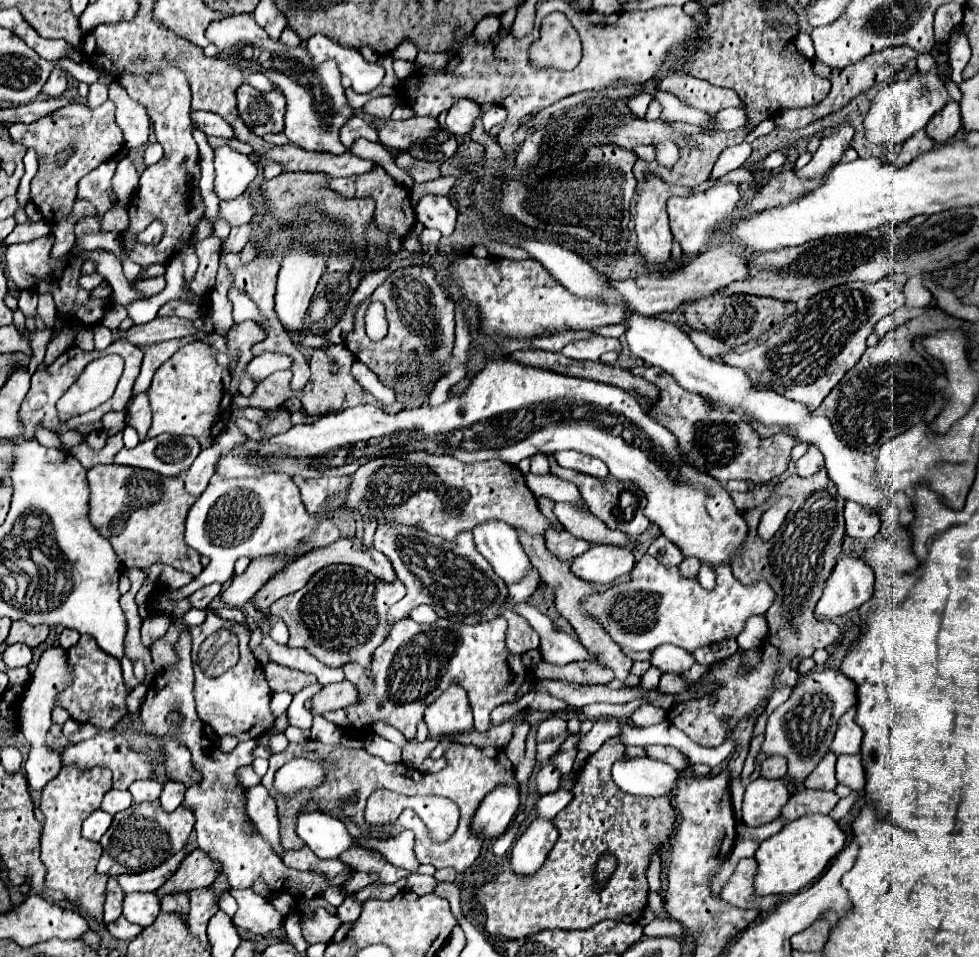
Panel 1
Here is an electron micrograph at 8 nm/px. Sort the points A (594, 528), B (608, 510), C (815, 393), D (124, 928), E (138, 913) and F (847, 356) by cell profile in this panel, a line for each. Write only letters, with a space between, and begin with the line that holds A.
A
B
C F
D
E

